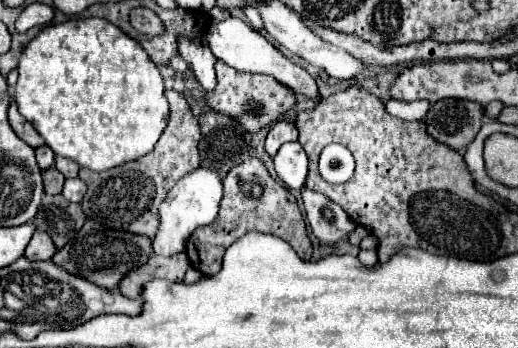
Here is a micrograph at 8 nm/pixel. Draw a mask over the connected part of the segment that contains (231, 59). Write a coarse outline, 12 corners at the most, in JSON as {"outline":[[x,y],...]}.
{"outline":[[244,20],[208,28],[216,58],[238,72],[270,74],[296,94],[316,80]]}

